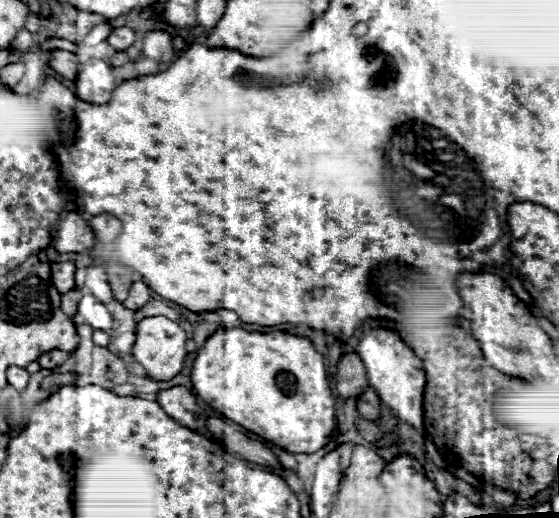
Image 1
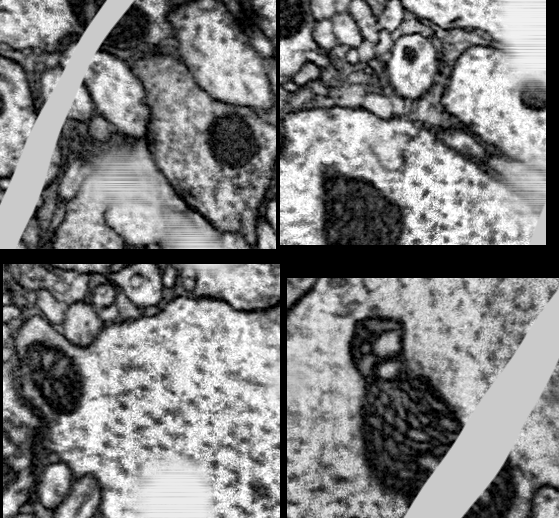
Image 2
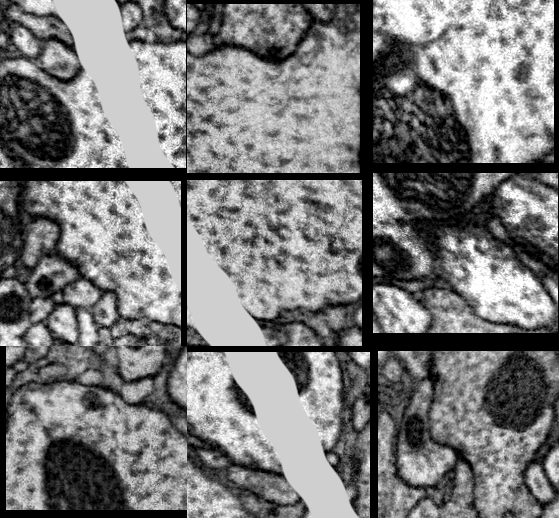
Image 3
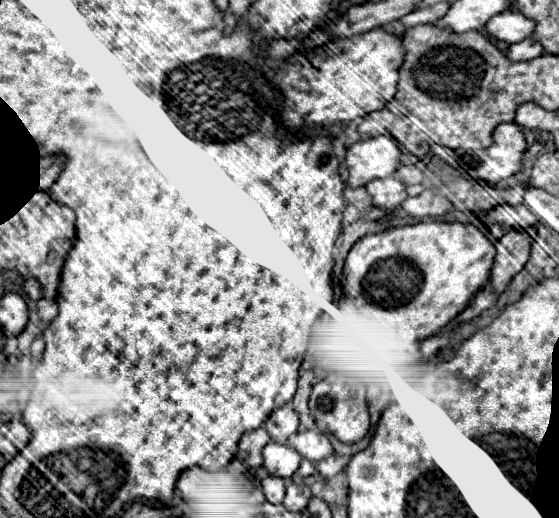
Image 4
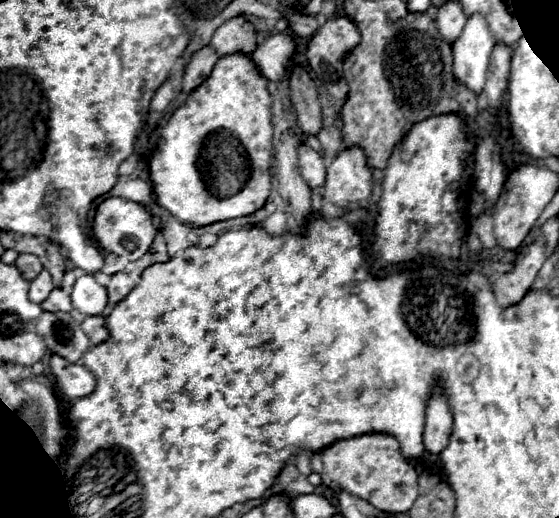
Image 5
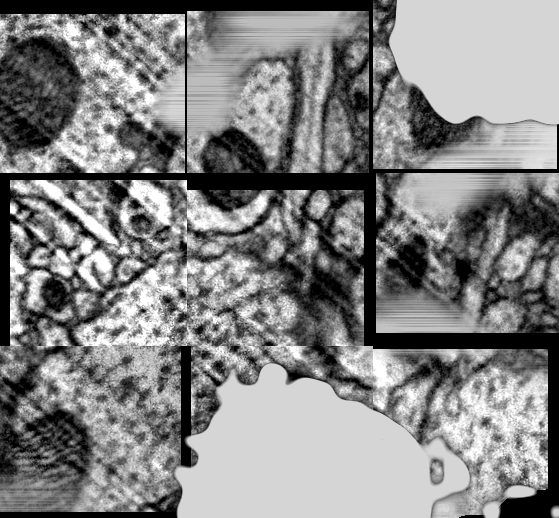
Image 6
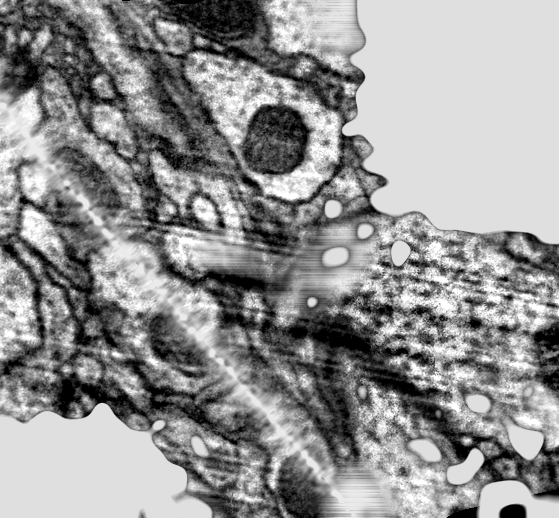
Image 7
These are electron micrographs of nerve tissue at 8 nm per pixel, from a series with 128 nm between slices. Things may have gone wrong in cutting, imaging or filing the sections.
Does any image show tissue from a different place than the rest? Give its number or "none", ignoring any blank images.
none

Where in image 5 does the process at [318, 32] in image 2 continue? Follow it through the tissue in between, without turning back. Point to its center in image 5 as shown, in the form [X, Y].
[40, 287]

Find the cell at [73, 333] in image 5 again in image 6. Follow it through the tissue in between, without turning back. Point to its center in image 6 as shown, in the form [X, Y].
[47, 294]

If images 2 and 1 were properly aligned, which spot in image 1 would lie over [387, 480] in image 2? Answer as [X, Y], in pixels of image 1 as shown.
[397, 212]

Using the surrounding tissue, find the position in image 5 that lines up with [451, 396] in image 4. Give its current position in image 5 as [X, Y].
[99, 135]

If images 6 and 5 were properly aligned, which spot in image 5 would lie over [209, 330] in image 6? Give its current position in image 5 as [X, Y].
[228, 324]

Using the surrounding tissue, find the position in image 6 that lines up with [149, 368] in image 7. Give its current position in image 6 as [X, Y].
[446, 288]

